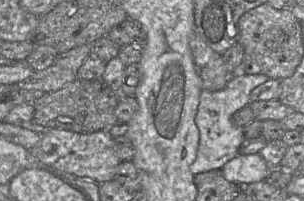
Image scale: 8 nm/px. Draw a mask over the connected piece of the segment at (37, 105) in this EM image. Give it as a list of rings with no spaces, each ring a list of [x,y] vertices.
[[[77,78],[63,88],[37,98],[33,103],[33,122],[48,128],[77,133],[108,131],[117,123],[115,109],[120,95],[115,93],[102,79],[81,80]]]

